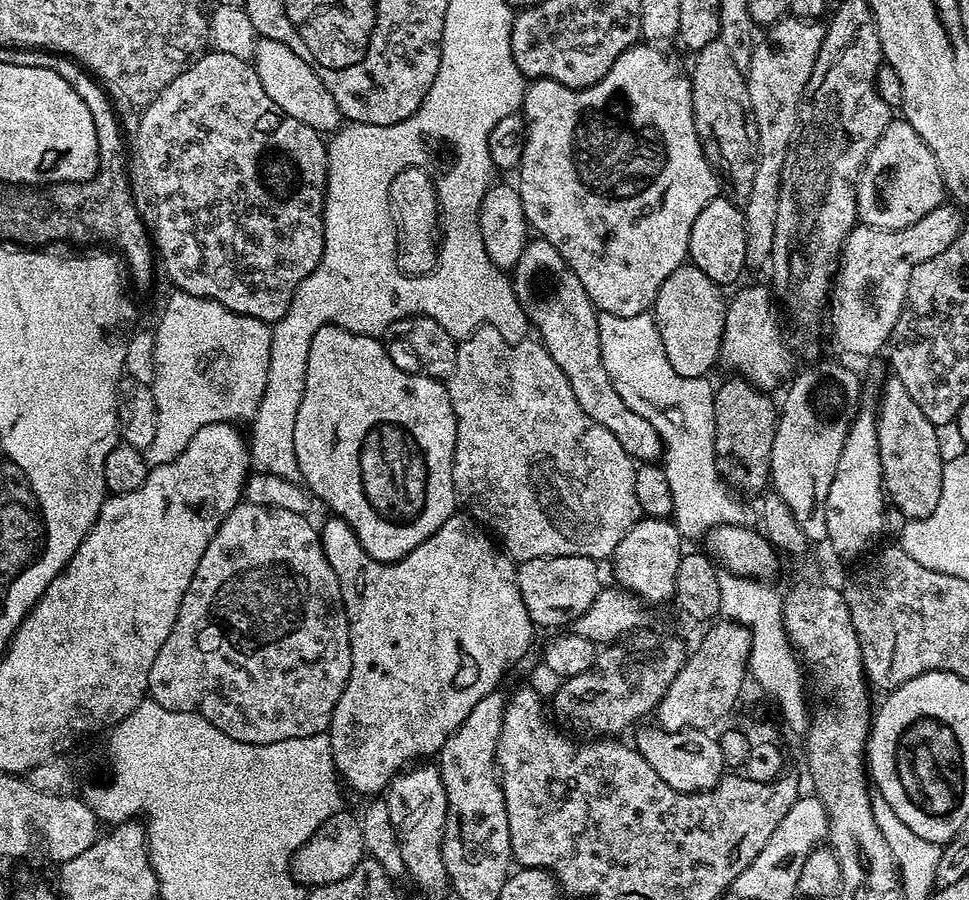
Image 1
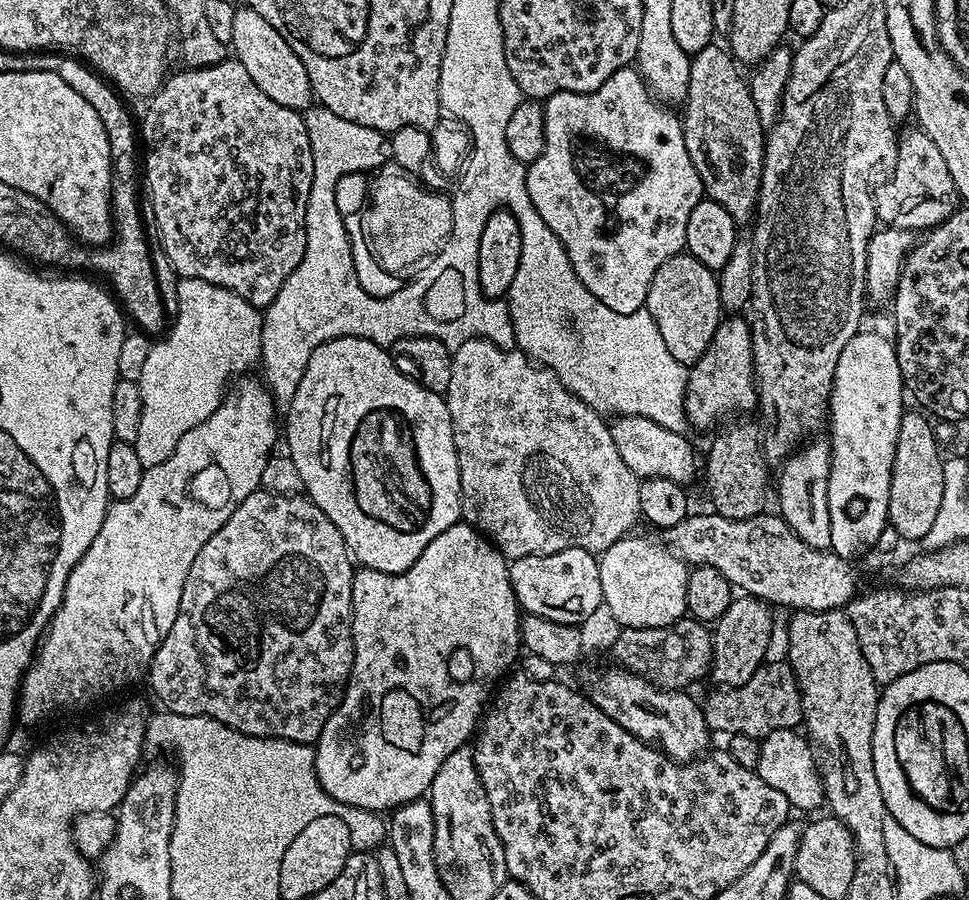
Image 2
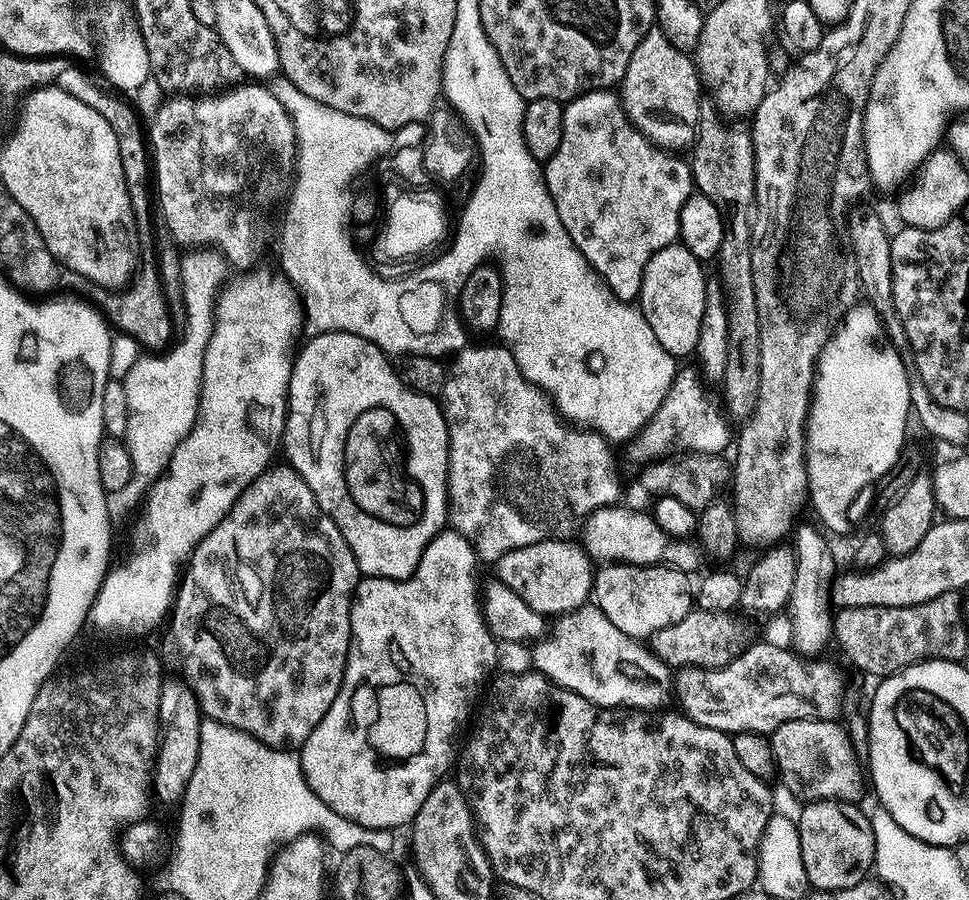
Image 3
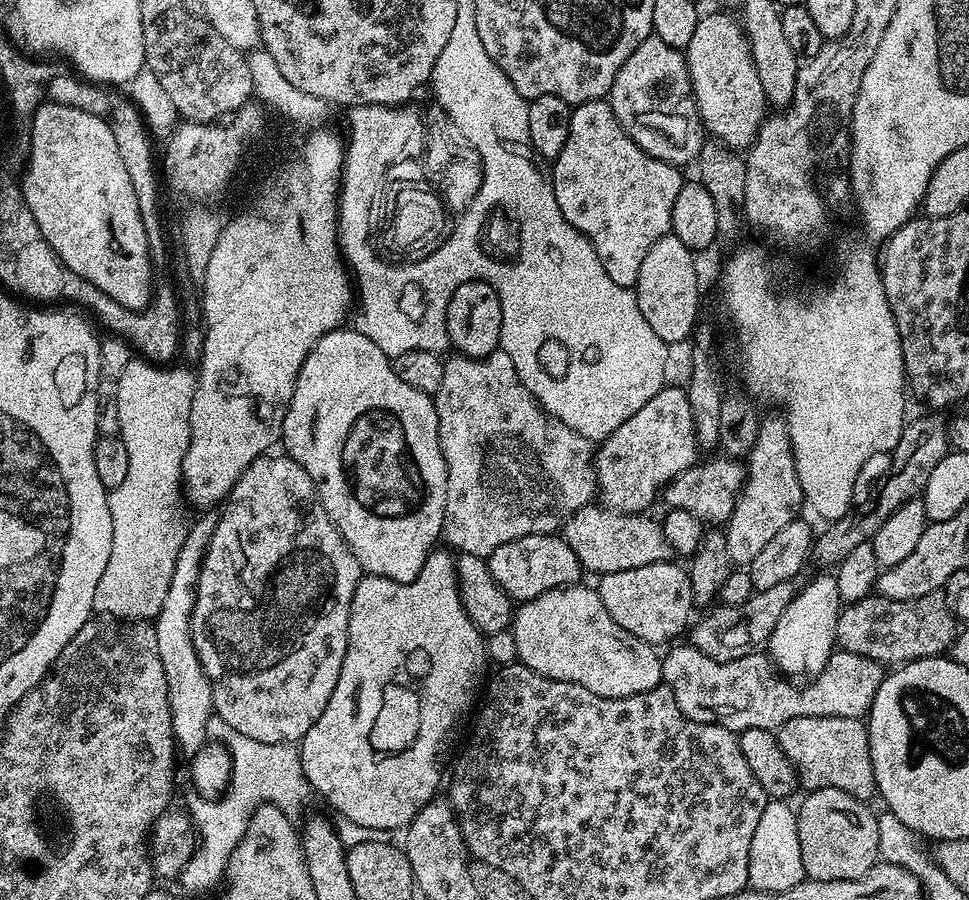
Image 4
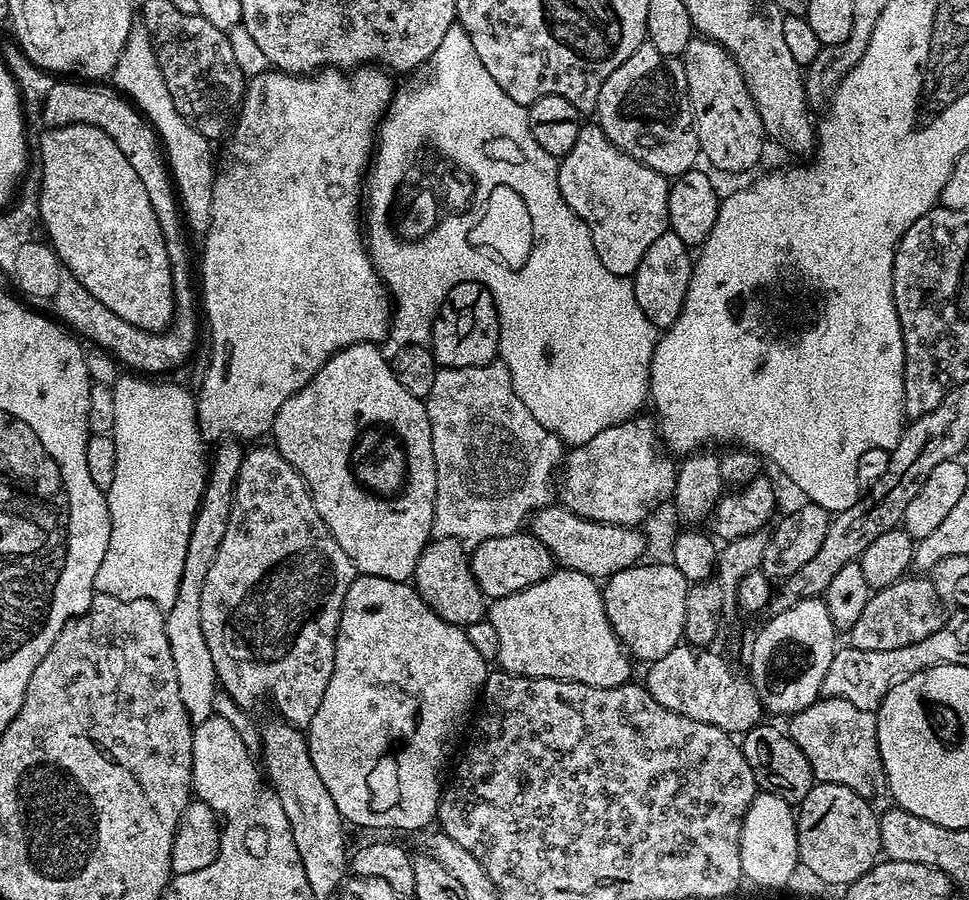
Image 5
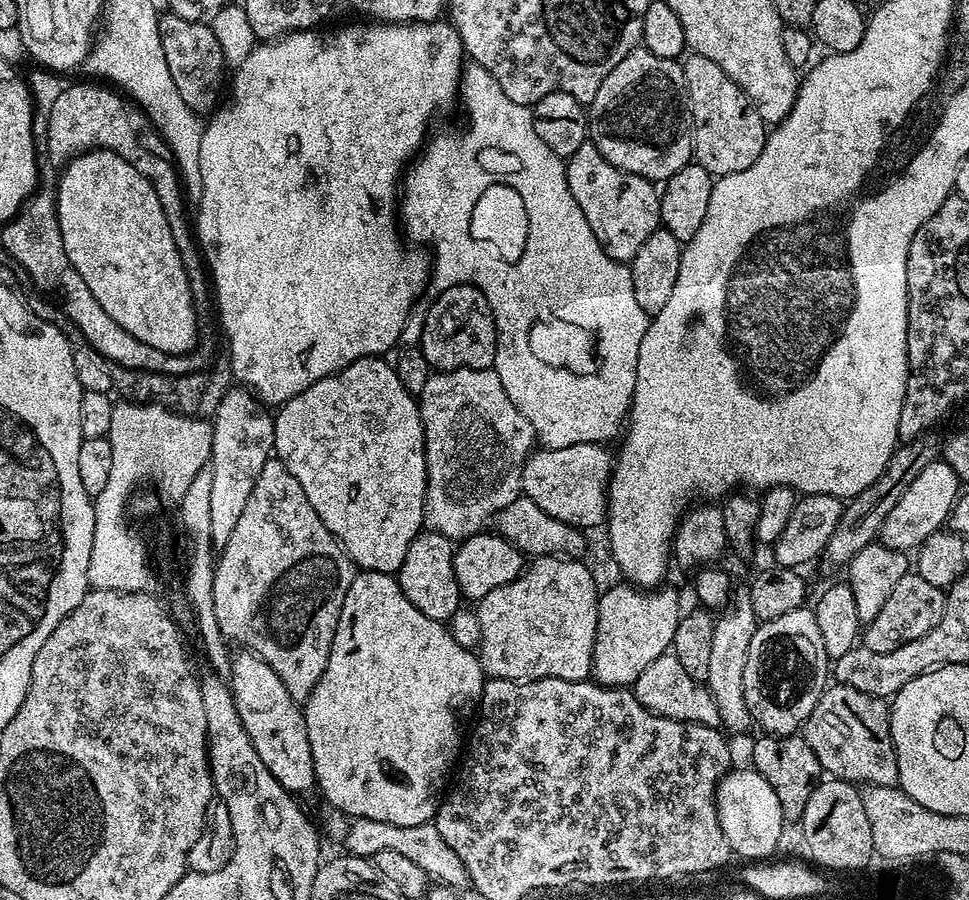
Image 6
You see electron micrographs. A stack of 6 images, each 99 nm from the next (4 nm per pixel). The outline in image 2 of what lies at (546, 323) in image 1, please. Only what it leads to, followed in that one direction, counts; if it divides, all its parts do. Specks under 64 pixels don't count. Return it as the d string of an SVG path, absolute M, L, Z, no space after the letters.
M616 416L608 424L610 438L614 438L614 447L618 449L622 462L640 480L650 478L670 478L670 482L691 485L692 479L698 476L698 460L692 444L684 432L675 432L666 426L658 426L650 418L641 416Z

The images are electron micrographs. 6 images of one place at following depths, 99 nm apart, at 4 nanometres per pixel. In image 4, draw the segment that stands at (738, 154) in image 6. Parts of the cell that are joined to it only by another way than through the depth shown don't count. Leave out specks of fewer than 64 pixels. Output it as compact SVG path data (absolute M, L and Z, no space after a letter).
M705 11L701 15L686 49L692 96L700 112L703 131L713 141L733 150L747 150L766 119L766 99L739 19L727 11L719 11Z

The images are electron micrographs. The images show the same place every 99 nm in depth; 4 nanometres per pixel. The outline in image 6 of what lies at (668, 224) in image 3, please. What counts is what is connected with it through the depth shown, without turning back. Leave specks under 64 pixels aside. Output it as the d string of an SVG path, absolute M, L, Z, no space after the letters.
M585 142L574 150L574 154L566 160L566 178L570 186L570 194L574 194L574 202L582 206L582 214L586 214L586 222L590 222L590 230L594 230L594 238L602 246L609 258L621 262L630 262L634 254L638 254L638 246L650 238L657 228L661 227L660 222L660 194L657 185L651 180L642 178L638 174L630 174L626 170L618 170L618 166L610 166L602 154L590 142Z

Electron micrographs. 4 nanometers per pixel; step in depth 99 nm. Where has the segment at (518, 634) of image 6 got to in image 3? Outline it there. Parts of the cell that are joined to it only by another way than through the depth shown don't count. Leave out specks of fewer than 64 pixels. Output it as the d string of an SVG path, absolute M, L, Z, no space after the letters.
M589 602L574 612L563 613L555 623L552 633L550 628L532 648L534 668L541 676L576 692L597 708L649 710L665 707L668 695L670 698L674 692L674 676L669 665L637 637L622 634L595 603Z

